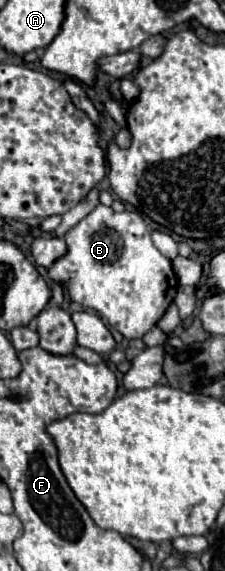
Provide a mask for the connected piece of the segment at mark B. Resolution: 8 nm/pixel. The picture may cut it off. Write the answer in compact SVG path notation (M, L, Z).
M99 204L65 234L67 254L51 268L49 278L67 288L73 302L93 308L127 340L143 338L165 314L177 294L171 260L151 242L151 232L139 212L115 212Z

